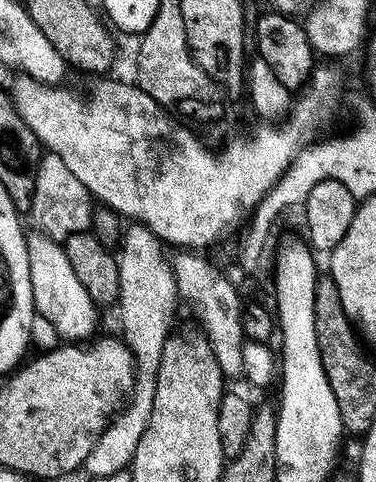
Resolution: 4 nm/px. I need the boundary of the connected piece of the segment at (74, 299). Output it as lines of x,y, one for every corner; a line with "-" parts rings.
37,230
27,235
26,245
35,313
52,322
52,326
58,331
63,341
89,341
95,335
94,327
98,324
99,309
94,299
88,294
88,290
80,286
80,278
76,278
76,270
72,270
72,262
68,262
65,247
59,241
52,240

